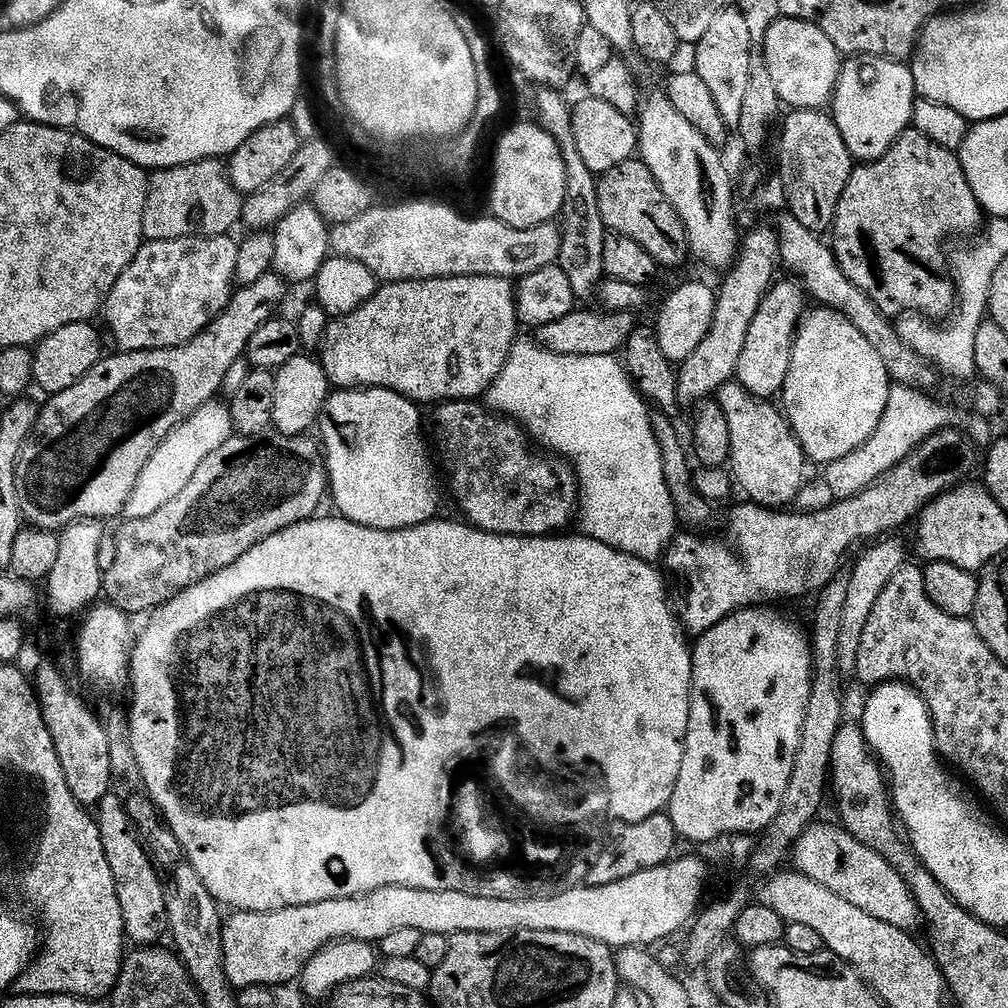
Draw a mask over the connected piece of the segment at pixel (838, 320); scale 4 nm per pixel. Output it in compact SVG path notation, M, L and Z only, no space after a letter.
M823 306L807 311L797 328L792 345L791 370L781 392L782 410L799 438L805 457L829 466L859 451L873 438L887 408L892 379L878 350L843 313Z

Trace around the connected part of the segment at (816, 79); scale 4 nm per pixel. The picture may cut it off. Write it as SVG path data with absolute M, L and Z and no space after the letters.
M777 19L763 36L762 44L764 66L774 82L774 90L778 90L781 105L792 110L824 110L831 105L840 81L842 55L818 23Z

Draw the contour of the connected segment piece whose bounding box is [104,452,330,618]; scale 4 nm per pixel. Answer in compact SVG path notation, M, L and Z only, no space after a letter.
M260 452L257 456L252 456L249 460L241 462L237 468L229 470L225 476L220 476L208 488L208 493L189 510L185 516L180 516L177 520L160 520L161 518L152 518L147 522L128 522L124 529L120 532L120 537L116 540L116 561L110 564L110 569L104 577L104 592L113 605L121 611L127 613L129 617L136 618L143 612L147 614L155 613L157 608L161 608L163 604L175 598L179 592L185 592L190 586L194 586L198 582L202 582L206 578L210 578L214 574L218 574L222 570L226 570L232 564L236 564L245 554L252 548L259 548L263 540L269 540L271 536L278 535L280 532L287 532L289 528L295 524L302 524L305 520L311 520L317 515L316 512L320 508L320 503L326 500L326 493L329 491L328 474L323 463L311 464L308 460L299 460L296 456L287 456L284 452Z

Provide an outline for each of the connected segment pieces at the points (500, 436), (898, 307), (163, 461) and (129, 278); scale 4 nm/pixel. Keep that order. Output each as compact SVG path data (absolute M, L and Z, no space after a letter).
M445 402L439 405L440 412L440 448L444 451L444 464L448 467L448 476L452 479L452 492L456 495L456 500L460 503L460 508L465 512L467 523L473 528L480 529L481 532L498 537L519 537L519 538L548 538L551 532L560 532L568 523L573 523L578 512L578 505L582 500L580 482L576 478L575 471L571 464L564 462L552 465L544 456L539 456L536 452L528 449L530 437L519 424L505 418L500 414L493 414L487 407L479 408L481 405L476 402Z
M909 135L895 144L892 151L887 152L882 159L857 167L844 195L844 201L836 211L830 247L846 278L850 278L850 282L865 292L878 310L889 318L906 315L912 304L928 316L940 316L948 311L951 313L958 300L953 281L940 281L938 277L932 276L930 269L924 268L922 261L912 260L912 256L920 252L922 259L936 260L947 236L968 236L978 231L980 223L986 220L986 213L963 172L959 155L930 142L925 136Z
M213 402L202 406L186 422L182 423L171 432L166 442L158 448L150 458L146 470L138 480L132 499L128 501L127 515L132 518L152 518L157 515L160 508L158 501L163 492L170 490L176 494L187 486L195 476L196 471L207 460L208 456L218 451L231 436L234 436L234 412L230 407Z
M197 239L195 242L189 243L187 246L168 246L165 252L160 252L137 276L133 274L125 275L116 283L116 288L108 297L106 305L106 316L108 312L108 324L112 327L112 332L116 335L116 340L122 347L128 351L128 354L143 354L145 352L159 352L161 350L175 350L183 348L192 343L201 332L205 331L229 307L232 296L232 284L236 280L236 258L238 255L237 245L231 244L231 239Z

